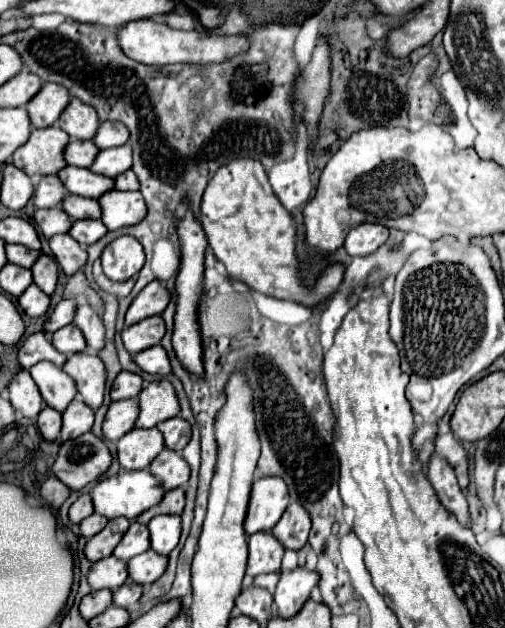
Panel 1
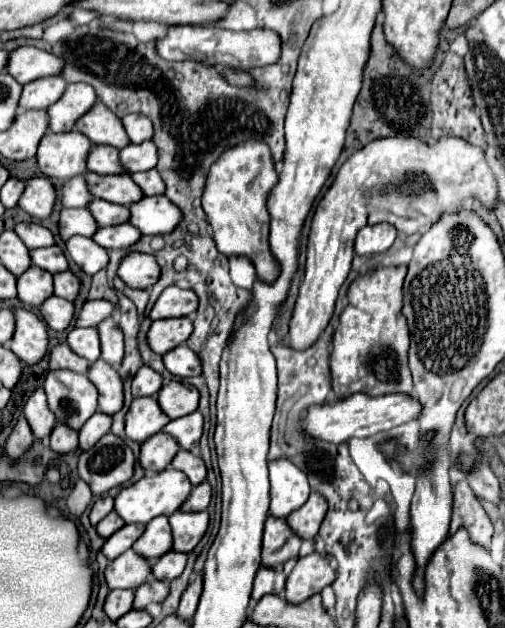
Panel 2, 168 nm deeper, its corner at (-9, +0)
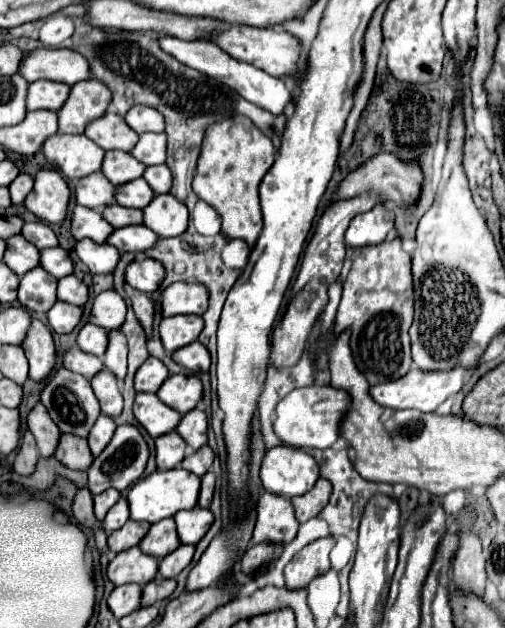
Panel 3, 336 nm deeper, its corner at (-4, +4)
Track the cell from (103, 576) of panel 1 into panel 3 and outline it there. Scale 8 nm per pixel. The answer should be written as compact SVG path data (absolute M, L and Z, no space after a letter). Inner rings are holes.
M133 546L125 552L119 552L107 566L107 578L115 584L147 584L149 580L153 580L155 572L157 572L157 558L147 556L139 550L139 546Z

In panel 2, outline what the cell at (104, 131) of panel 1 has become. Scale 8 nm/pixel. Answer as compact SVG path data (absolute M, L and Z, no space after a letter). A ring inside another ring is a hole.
M128 114L122 118L122 124L126 128L126 134L132 144L140 144L144 140L150 140L154 136L154 126L148 116L142 114Z

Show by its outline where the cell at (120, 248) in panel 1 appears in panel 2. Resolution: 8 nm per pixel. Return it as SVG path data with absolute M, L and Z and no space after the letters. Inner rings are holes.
M132 252L132 254L128 254L120 262L118 276L130 288L146 290L146 288L150 288L150 286L154 286L158 282L158 278L160 278L160 266L158 266L156 258L152 258L150 254Z

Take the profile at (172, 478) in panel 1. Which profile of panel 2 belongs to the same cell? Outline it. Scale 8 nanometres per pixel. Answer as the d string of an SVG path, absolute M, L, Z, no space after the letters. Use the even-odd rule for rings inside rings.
M180 450L178 456L172 460L170 466L176 468L176 470L182 470L182 472L190 478L192 486L198 486L198 484L204 482L204 478L206 478L206 466L204 466L204 460L202 460L198 454L194 454L194 452Z

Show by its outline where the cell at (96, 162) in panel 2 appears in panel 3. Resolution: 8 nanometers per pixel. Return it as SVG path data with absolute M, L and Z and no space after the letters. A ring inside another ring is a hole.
M121 150L105 152L103 164L101 164L101 172L115 186L139 178L143 170L145 166L141 162L137 162L129 152L121 152Z

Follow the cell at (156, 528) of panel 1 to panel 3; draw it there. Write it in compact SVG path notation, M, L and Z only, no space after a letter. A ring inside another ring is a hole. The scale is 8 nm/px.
M199 506L185 512L177 512L177 516L173 518L177 524L177 534L181 544L197 544L213 524L211 510L205 510Z

